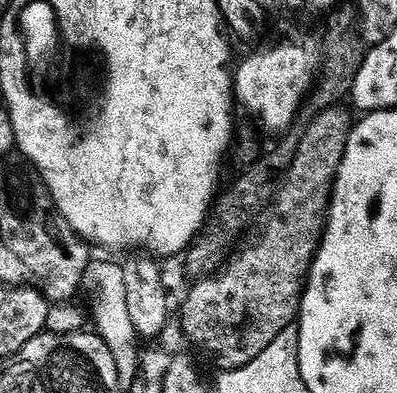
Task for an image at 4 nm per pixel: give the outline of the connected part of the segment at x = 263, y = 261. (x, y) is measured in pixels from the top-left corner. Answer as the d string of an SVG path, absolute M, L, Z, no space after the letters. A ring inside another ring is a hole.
M337 106L327 107L317 112L314 117L309 120L307 128L304 131L304 137L300 140L300 145L297 146L296 155L292 158L290 168L285 171L278 184L278 189L274 194L274 198L270 202L264 214L261 216L260 222L257 224L258 232L223 265L222 268L215 270L213 273L207 274L205 277L194 281L190 288L186 291L186 296L182 299L182 327L180 323L180 331L187 335L187 337L206 354L211 355L217 364L216 367L221 370L228 368L239 368L240 365L247 364L248 361L256 357L257 353L262 352L268 344L271 343L272 338L276 337L276 333L280 333L280 329L291 326L295 322L298 314L298 300L302 293L302 288L306 281L306 275L310 272L310 263L314 259L314 252L318 249L318 240L322 237L322 229L324 220L326 218L326 205L330 201L330 185L334 182L334 174L340 165L340 157L344 153L344 145L346 138L350 135L350 128L352 126L352 119L349 119L344 112L338 111Z

